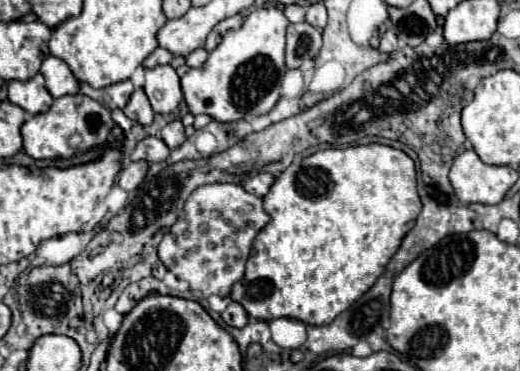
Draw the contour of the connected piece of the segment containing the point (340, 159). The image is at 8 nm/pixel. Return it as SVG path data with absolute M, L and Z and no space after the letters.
M362 144L362 146L350 146L350 148L328 148L328 150L318 150L308 158L302 158L302 162L298 164L290 164L272 184L270 192L264 196L264 208L270 214L270 222L258 232L258 236L254 238L252 244L252 252L250 252L250 260L246 264L246 274L240 282L236 282L232 286L232 294L230 298L236 300L238 304L244 306L244 310L248 312L248 316L258 318L258 320L274 320L274 318L296 318L302 320L306 324L330 324L340 312L344 312L348 306L352 306L384 272L386 264L390 262L390 258L396 254L398 246L402 244L402 238L412 230L416 216L422 210L422 202L418 196L418 188L416 188L416 172L414 172L414 160L404 154L402 150L396 150L392 146L384 146L384 144Z

